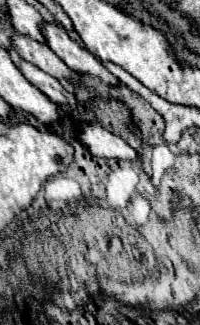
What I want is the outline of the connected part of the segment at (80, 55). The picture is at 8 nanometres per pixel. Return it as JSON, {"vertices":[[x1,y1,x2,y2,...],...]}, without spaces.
{"vertices":[[42,21,40,31,48,43,48,47,74,71,80,73,90,73,100,77,106,85,116,85,118,79,94,57,90,55,90,51,82,49,78,43,74,43,62,29,58,29,56,25,50,25,46,21]]}

